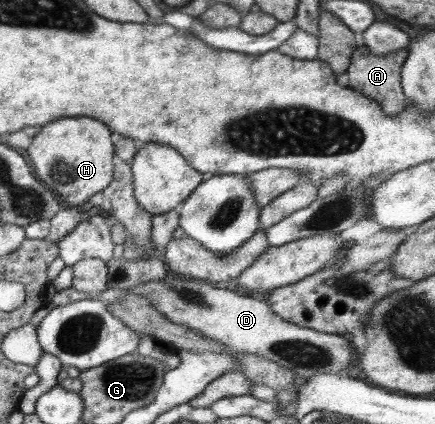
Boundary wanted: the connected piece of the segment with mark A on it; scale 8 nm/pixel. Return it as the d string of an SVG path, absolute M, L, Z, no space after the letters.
M364 44L356 47L351 57L350 66L346 70L350 88L354 88L354 90L362 92L362 95L374 99L382 106L382 110L390 116L403 112L407 106L407 99L401 86L400 70L402 70L402 64L408 58L408 54L408 48L402 48L378 56Z

